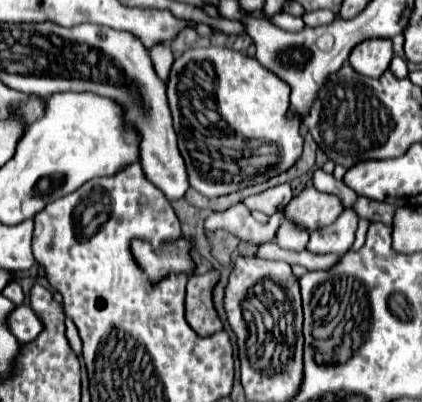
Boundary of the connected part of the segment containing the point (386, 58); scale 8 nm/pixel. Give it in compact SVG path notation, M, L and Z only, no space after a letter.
M371 38L357 44L349 56L349 64L369 78L379 78L393 58L393 42L389 38Z

